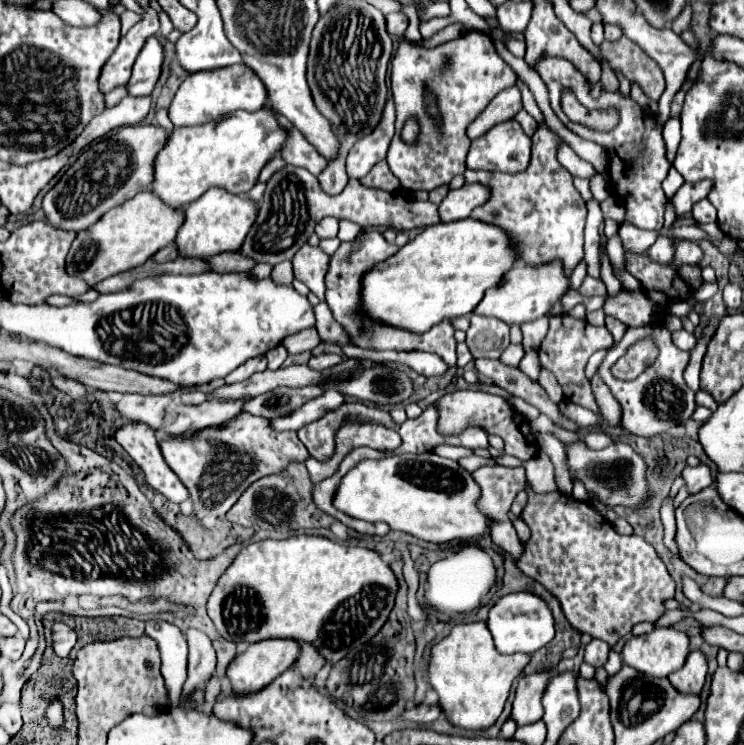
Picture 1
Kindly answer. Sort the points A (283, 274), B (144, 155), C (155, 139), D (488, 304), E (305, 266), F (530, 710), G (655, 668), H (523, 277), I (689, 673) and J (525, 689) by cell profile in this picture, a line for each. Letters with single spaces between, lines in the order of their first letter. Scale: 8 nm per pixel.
A
B C
D H
E
F J
G
I

